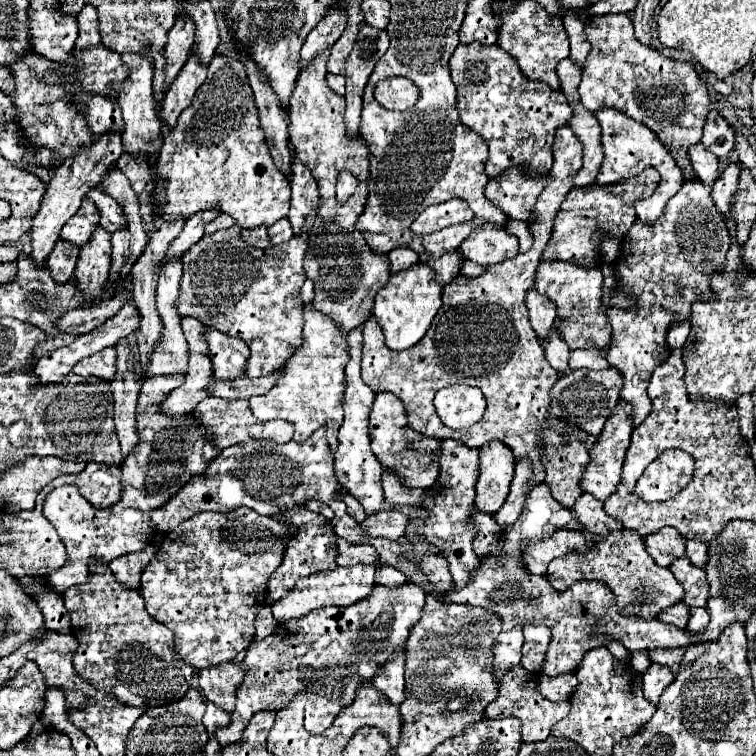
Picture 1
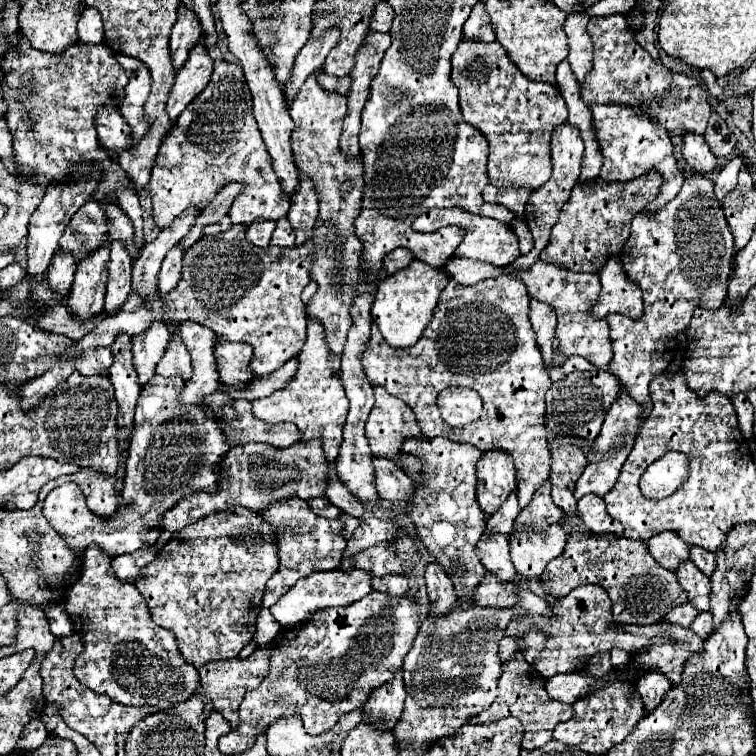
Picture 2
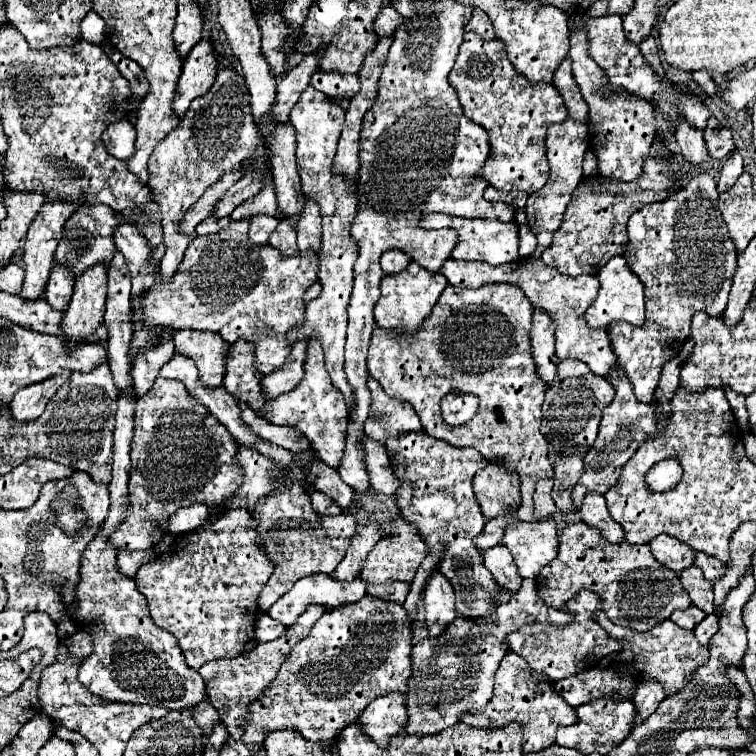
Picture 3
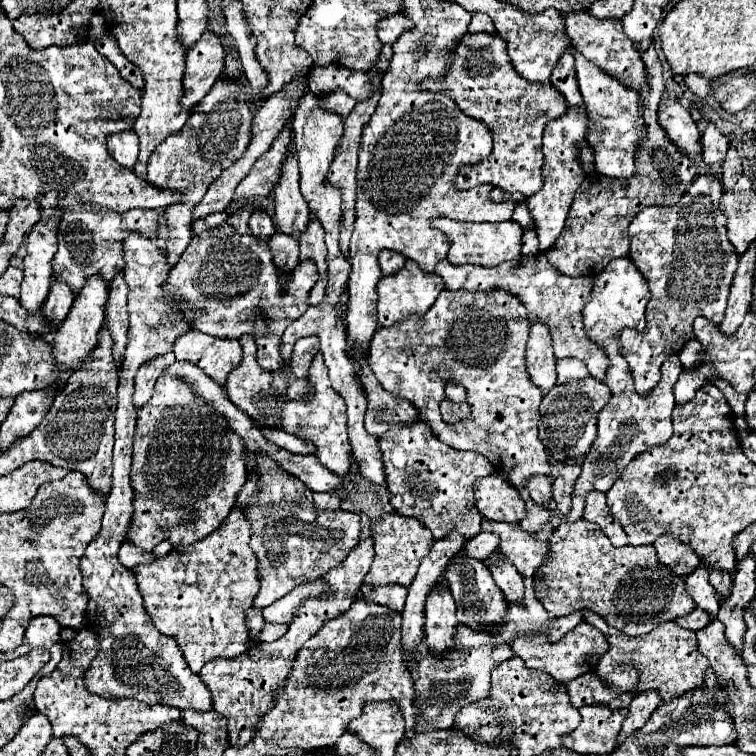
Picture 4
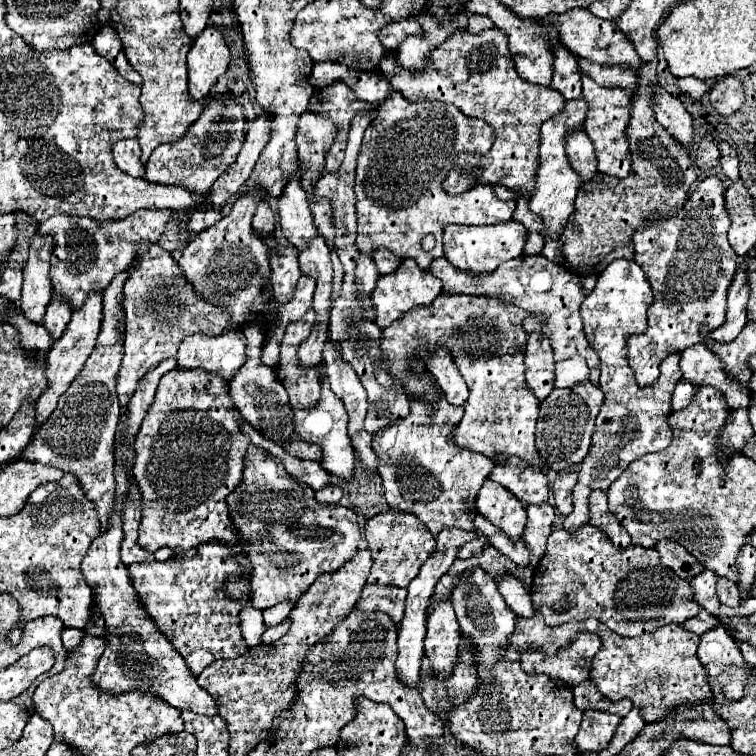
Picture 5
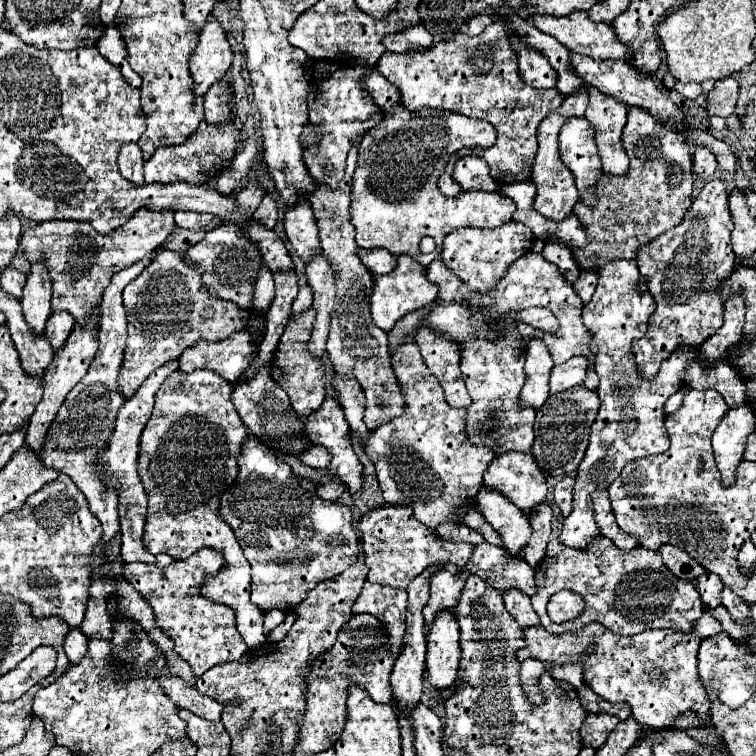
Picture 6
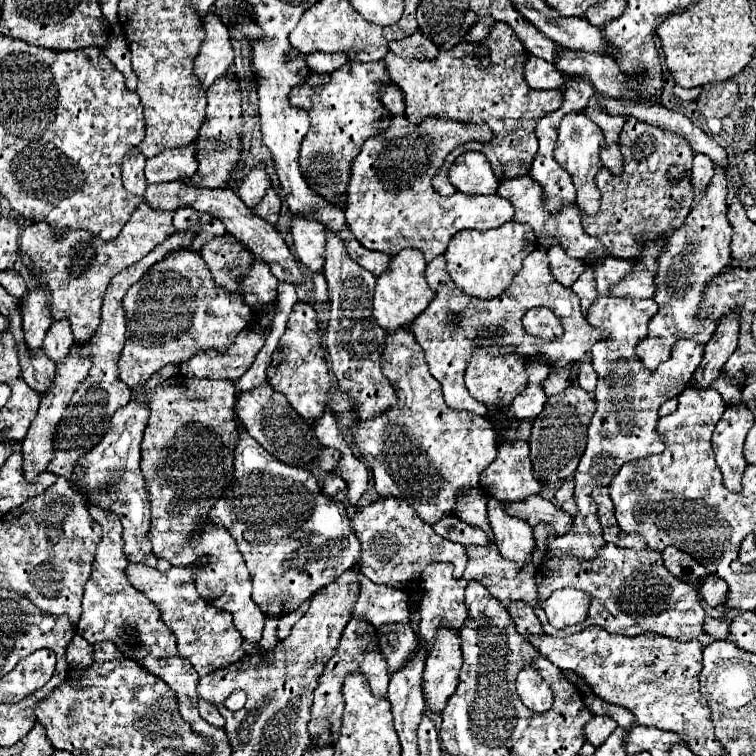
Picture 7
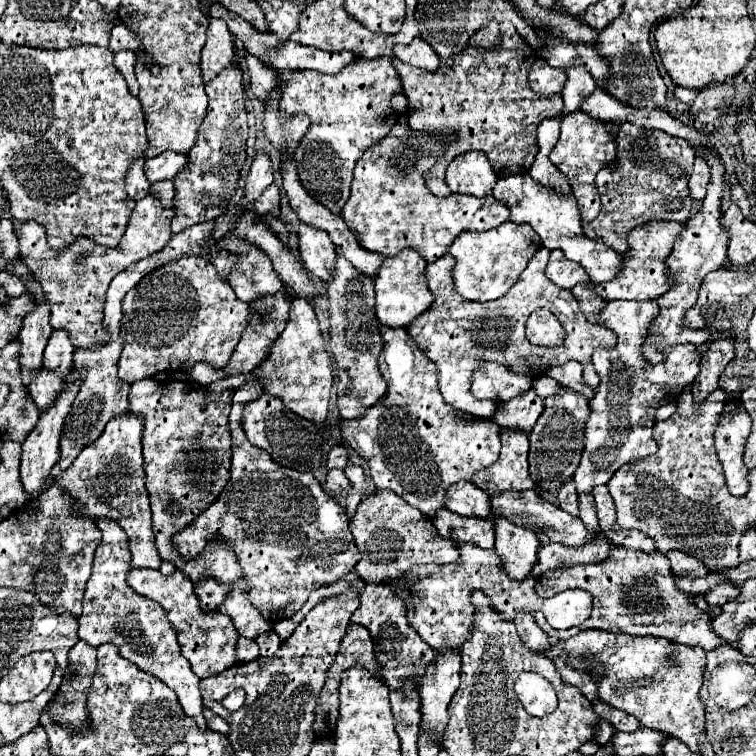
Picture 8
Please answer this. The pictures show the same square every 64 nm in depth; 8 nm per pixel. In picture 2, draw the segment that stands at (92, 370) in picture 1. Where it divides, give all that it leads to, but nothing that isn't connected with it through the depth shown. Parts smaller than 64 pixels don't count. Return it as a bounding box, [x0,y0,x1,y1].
[76,348,114,376]

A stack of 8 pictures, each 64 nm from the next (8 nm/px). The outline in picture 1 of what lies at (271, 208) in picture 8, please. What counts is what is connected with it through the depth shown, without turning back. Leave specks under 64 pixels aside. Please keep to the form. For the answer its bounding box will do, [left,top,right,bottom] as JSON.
[242,228,270,248]

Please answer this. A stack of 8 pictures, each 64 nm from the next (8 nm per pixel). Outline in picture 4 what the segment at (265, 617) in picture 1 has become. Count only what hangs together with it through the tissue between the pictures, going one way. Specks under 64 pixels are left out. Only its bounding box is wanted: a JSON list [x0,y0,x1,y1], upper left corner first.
[258,622,286,642]

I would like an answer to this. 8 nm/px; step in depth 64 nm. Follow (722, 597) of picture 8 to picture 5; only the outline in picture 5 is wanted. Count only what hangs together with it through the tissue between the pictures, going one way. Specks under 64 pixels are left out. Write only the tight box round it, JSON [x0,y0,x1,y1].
[690,570,720,614]

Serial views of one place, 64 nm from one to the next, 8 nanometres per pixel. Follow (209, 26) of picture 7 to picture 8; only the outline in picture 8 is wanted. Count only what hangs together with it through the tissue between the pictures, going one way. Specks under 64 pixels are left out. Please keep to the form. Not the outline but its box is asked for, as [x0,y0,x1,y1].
[200,18,234,84]

